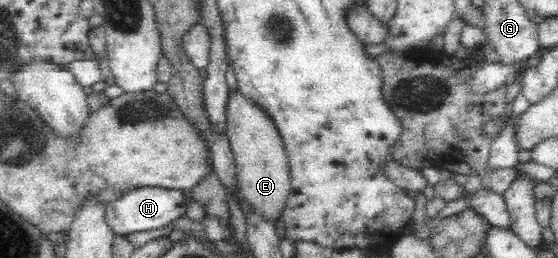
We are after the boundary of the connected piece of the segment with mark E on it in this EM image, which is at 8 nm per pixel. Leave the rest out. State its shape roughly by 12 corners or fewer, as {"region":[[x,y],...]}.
{"region":[[228,91],[228,143],[241,203],[275,222],[290,166],[272,118]]}

